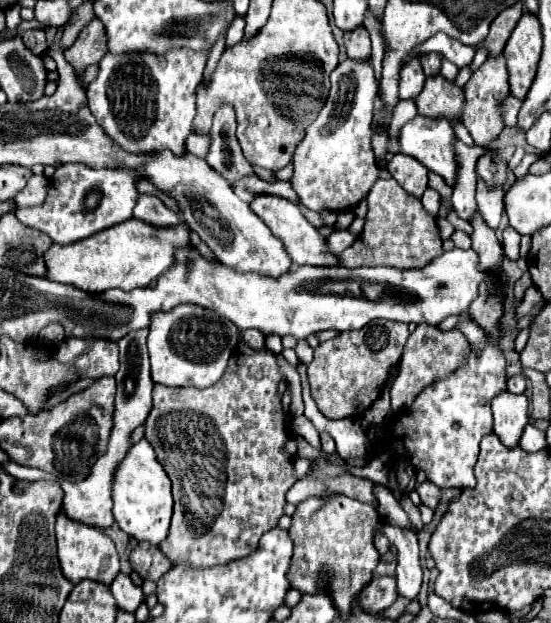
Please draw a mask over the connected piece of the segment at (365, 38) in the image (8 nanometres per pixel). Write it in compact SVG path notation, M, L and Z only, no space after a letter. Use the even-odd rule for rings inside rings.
M366 29L352 31L350 35L344 35L346 53L352 61L368 61L370 59L370 35Z

